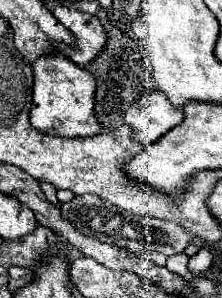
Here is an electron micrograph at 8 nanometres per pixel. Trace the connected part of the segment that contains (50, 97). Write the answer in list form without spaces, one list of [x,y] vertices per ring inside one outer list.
[[[61,52],[45,54],[33,64],[33,108],[31,126],[49,136],[91,136],[103,130],[93,112],[95,106],[95,78],[89,70],[71,64]]]

